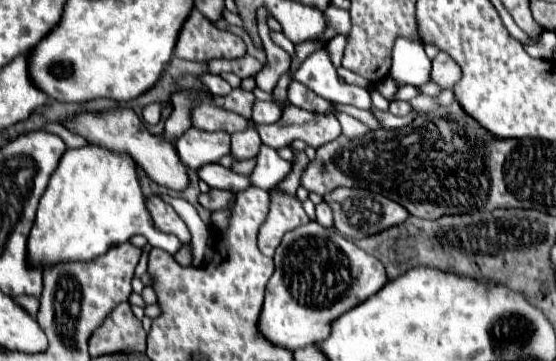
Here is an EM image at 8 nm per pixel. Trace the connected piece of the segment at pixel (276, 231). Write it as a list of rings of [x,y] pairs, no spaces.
[[[271,193],[271,213],[259,229],[259,251],[267,257],[273,257],[275,247],[281,243],[287,231],[293,231],[309,221],[301,203],[295,197]]]

